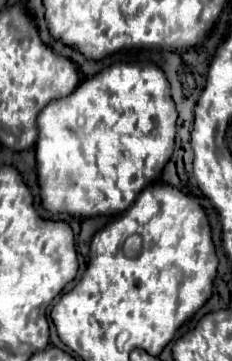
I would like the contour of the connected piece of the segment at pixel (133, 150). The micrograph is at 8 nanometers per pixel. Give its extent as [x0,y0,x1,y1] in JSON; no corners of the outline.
[36,63,176,215]

